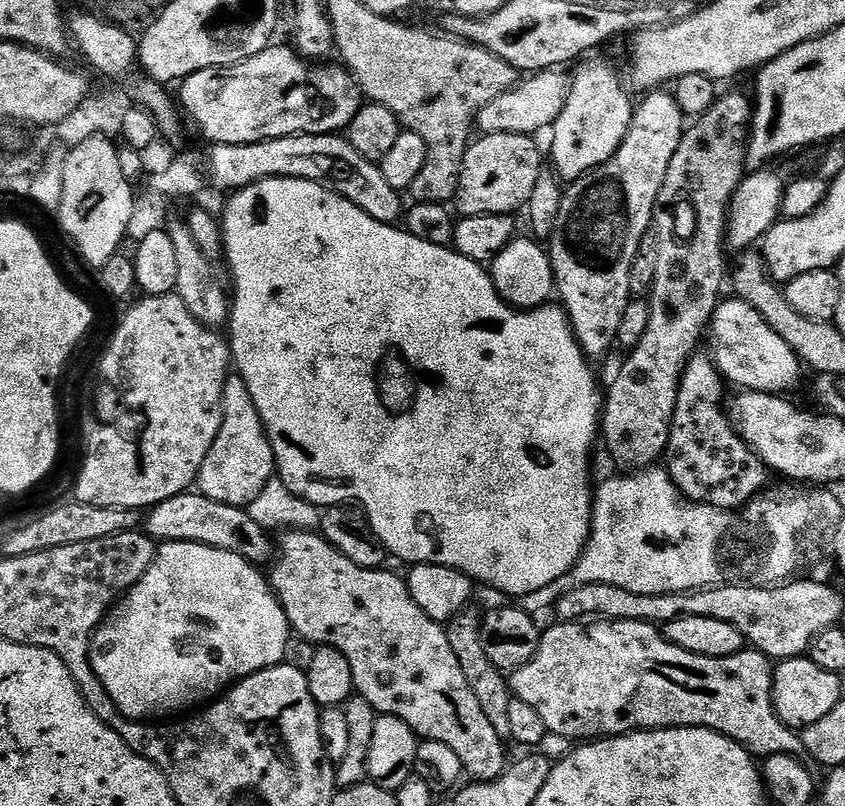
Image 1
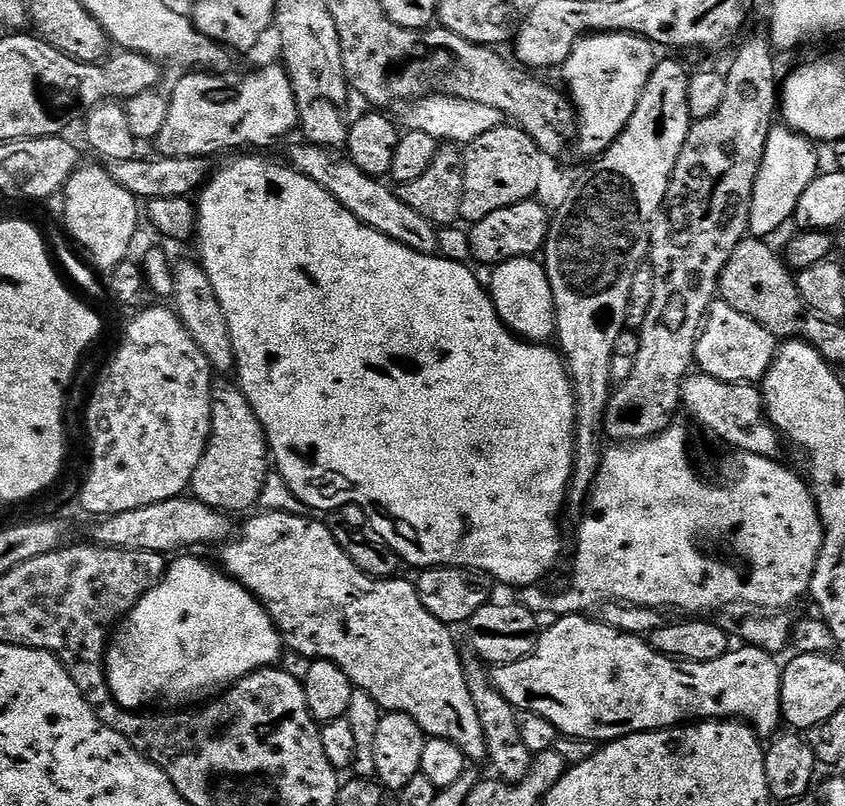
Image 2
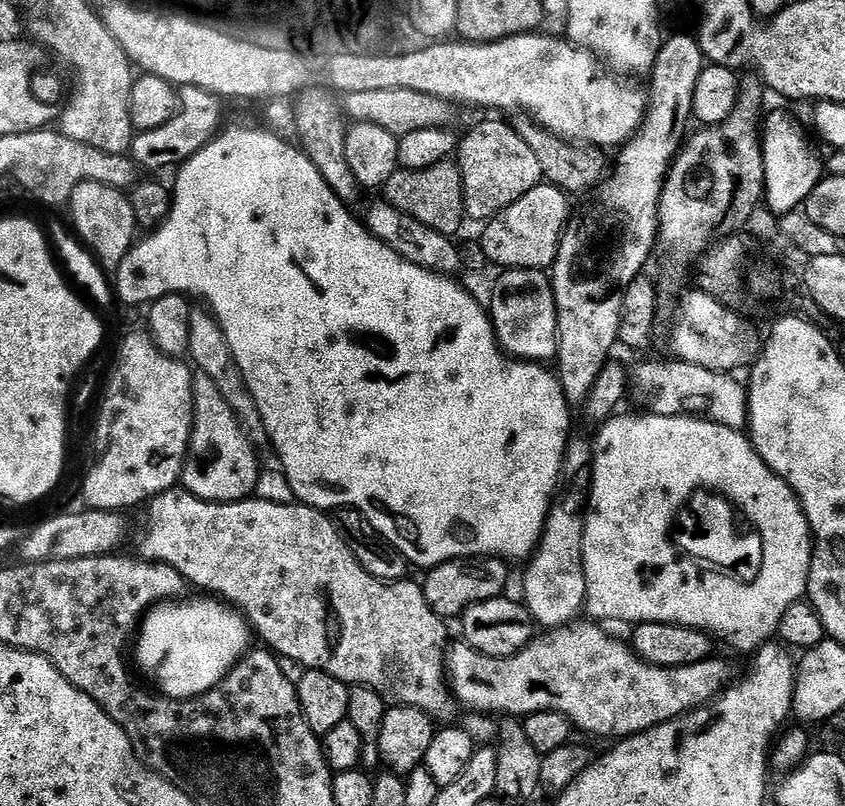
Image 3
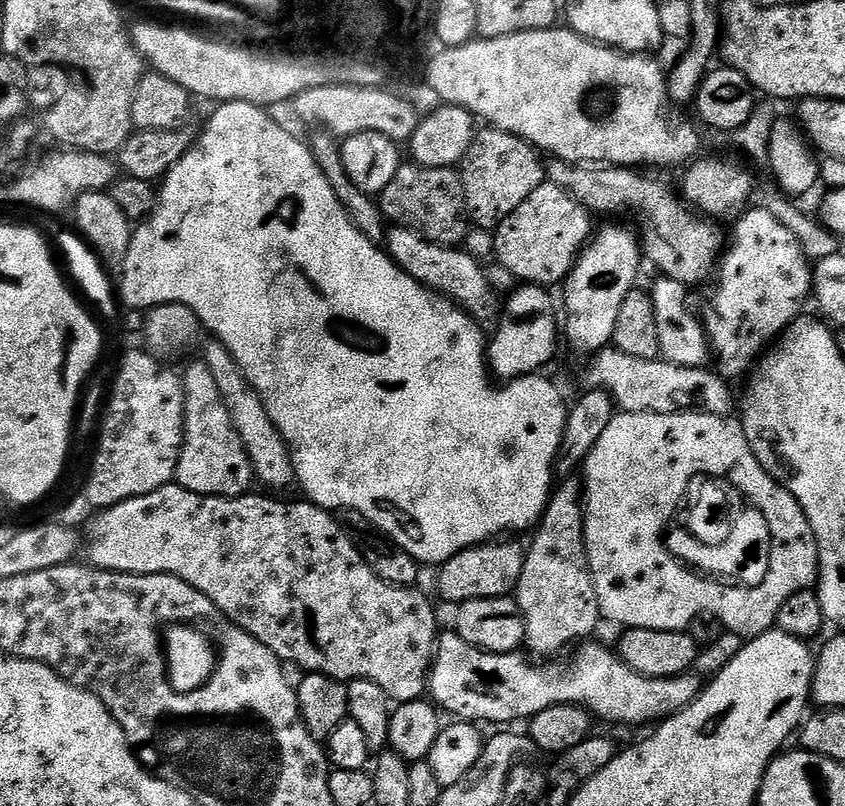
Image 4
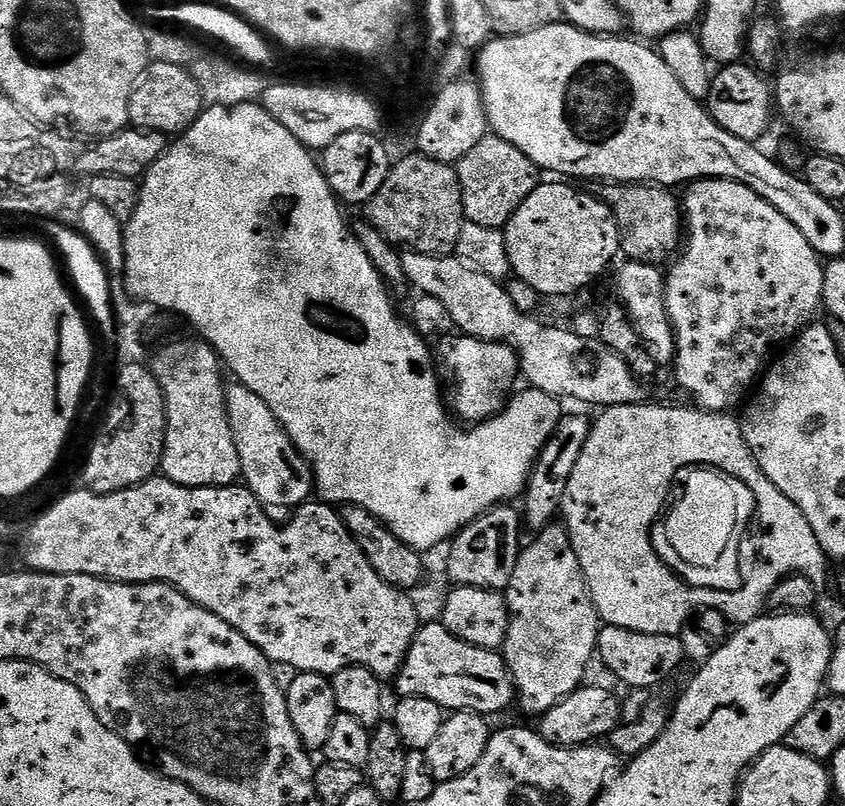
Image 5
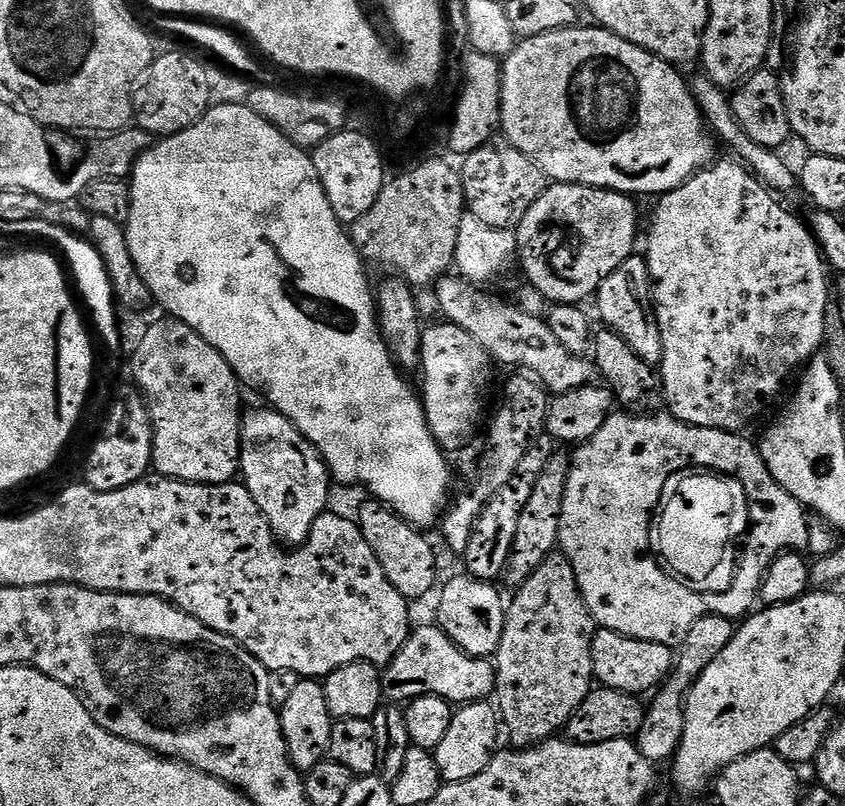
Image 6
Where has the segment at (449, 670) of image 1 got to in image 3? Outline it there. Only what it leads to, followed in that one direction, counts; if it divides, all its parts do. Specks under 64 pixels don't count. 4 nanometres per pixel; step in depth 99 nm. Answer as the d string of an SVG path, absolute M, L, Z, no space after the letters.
M187 490L163 492L151 501L148 510L148 534L144 538L144 545L141 546L139 555L145 560L174 566L174 570L178 570L178 574L182 574L189 585L197 584L198 587L208 591L205 593L211 594L239 610L244 619L258 633L259 639L261 636L269 644L265 645L277 657L294 658L294 662L298 662L306 670L329 672L344 684L374 690L389 705L405 704L411 708L422 710L437 721L455 714L456 708L458 709L458 701L446 679L446 649L450 644L448 628L444 625L447 623L438 614L434 614L434 610L430 610L424 597L423 587L419 583L411 584L411 579L408 578L395 582L375 580L356 561L350 546L346 546L346 542L342 542L336 529L336 521L327 511L299 502L290 505L275 505L274 502L266 502L257 498L239 500L233 504L215 504L209 500L199 500Z

